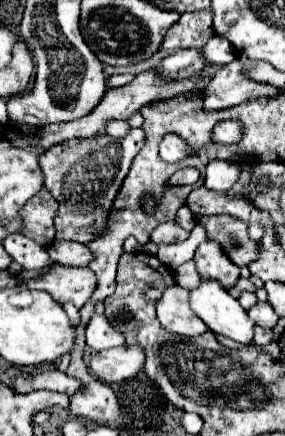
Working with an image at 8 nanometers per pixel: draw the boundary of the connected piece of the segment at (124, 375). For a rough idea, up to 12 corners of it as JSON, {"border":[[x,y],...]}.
{"border":[[133,343],[97,353],[89,369],[105,383],[143,371],[145,351]]}

